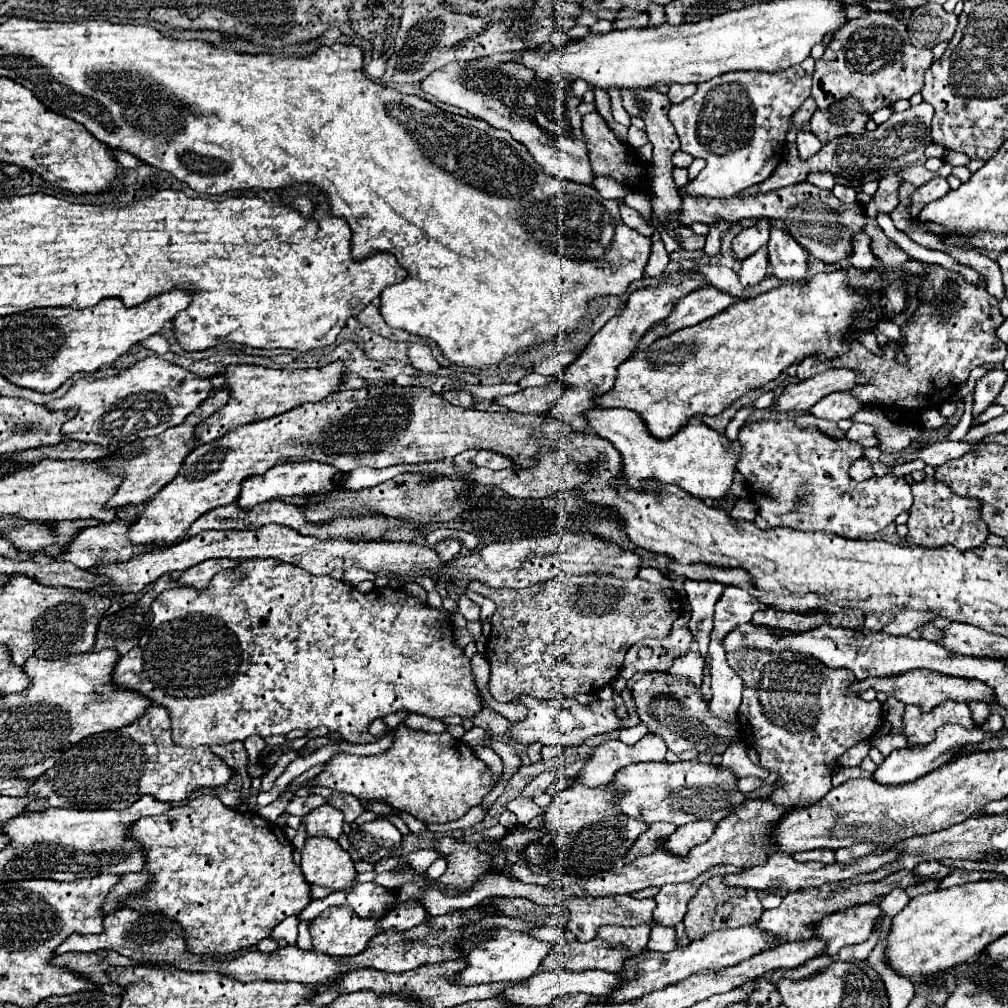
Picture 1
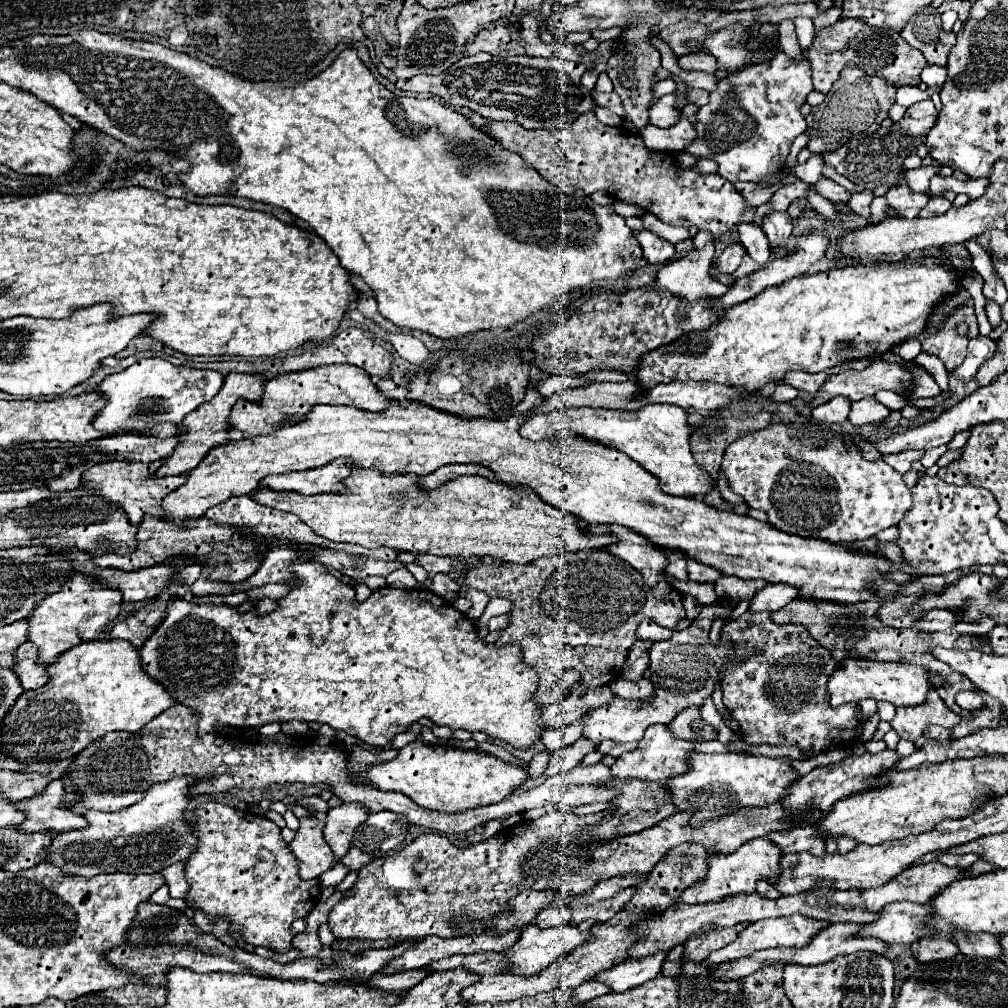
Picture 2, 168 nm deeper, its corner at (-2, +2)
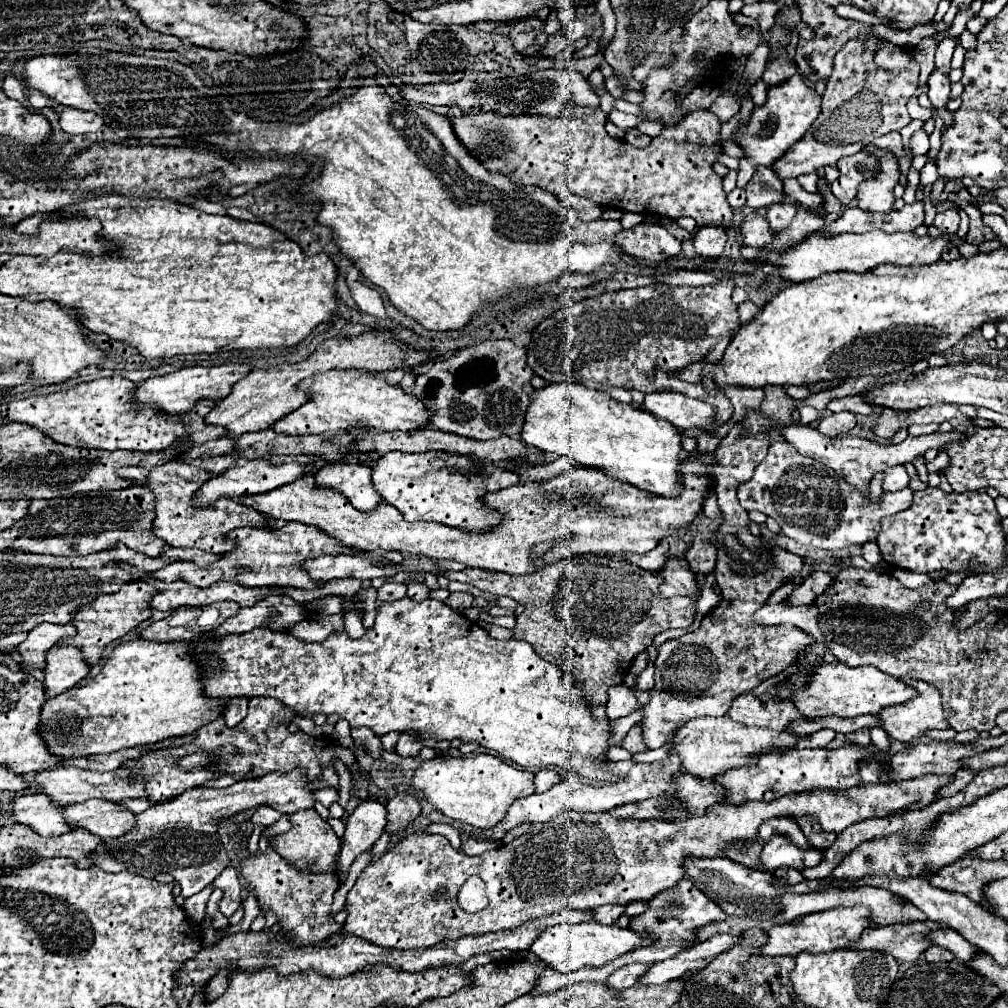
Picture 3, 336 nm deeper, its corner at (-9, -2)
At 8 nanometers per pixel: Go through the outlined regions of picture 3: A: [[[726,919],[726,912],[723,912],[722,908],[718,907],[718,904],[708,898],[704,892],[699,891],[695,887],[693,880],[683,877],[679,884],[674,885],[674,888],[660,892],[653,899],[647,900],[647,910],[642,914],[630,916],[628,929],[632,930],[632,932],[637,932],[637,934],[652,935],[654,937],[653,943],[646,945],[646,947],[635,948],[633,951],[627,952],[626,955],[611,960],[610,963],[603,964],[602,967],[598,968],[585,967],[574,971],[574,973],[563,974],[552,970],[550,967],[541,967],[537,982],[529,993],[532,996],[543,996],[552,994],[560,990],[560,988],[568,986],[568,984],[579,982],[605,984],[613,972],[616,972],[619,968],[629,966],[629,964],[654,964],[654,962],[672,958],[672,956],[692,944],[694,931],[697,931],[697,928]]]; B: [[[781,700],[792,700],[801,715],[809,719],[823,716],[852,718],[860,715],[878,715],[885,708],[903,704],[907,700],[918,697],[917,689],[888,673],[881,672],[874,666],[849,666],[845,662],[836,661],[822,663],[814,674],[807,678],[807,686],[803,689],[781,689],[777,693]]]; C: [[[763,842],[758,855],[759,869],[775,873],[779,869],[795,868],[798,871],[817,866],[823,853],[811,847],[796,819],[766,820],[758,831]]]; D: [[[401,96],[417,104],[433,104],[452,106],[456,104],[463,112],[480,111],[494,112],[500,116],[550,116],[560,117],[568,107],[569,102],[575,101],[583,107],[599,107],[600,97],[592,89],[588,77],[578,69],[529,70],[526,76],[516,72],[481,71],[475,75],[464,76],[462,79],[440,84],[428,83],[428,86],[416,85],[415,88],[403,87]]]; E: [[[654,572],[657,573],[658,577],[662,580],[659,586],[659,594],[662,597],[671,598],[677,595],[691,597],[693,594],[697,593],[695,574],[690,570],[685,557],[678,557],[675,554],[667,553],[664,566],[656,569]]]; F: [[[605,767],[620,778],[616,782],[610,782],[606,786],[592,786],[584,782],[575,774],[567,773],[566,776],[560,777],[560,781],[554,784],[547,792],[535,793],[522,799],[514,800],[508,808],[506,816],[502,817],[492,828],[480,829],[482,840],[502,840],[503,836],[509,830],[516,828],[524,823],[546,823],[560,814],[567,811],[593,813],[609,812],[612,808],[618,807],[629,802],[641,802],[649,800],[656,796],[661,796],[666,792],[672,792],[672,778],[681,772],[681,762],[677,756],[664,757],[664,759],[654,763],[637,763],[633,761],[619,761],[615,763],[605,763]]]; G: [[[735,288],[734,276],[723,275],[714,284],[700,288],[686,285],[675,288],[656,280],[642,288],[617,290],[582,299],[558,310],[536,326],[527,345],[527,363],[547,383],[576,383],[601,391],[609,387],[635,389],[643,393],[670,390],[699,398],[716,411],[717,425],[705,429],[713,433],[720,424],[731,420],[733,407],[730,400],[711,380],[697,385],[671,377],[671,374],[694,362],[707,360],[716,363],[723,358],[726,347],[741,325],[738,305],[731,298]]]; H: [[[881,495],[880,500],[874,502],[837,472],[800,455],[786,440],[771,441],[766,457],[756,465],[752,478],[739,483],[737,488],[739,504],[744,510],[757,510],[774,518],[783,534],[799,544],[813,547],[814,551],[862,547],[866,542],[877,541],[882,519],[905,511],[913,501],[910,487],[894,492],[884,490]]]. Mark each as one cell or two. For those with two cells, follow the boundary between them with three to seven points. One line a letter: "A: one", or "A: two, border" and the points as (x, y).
A: one
B: one
C: two, border (763, 843), (774, 835), (785, 835), (799, 847), (811, 847)
D: one
E: one
F: one
G: one
H: one

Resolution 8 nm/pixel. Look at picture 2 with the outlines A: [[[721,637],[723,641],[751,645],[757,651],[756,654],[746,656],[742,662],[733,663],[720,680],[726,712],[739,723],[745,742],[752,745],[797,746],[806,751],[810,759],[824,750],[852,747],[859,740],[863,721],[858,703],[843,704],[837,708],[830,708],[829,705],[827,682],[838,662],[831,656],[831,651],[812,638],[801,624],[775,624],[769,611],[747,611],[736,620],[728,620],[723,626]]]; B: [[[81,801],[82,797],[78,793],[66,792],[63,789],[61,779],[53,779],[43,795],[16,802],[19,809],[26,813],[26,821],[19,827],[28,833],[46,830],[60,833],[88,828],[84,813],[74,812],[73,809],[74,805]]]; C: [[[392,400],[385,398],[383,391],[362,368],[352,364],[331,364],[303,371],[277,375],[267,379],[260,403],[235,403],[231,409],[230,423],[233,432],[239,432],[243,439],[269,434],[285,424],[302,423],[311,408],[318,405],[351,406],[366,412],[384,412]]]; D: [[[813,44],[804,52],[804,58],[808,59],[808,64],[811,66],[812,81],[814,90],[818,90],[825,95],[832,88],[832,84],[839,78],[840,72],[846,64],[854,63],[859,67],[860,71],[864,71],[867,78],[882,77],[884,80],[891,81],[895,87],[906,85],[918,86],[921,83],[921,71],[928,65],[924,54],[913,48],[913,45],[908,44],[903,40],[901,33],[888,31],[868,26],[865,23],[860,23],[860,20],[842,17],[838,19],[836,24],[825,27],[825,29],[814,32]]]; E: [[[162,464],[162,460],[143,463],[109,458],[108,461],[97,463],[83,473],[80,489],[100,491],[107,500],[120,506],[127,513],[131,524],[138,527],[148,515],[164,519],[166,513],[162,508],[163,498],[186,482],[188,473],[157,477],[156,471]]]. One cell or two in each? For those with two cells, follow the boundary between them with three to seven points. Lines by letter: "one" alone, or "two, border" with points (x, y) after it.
A: one
B: one
C: one
D: one
E: one

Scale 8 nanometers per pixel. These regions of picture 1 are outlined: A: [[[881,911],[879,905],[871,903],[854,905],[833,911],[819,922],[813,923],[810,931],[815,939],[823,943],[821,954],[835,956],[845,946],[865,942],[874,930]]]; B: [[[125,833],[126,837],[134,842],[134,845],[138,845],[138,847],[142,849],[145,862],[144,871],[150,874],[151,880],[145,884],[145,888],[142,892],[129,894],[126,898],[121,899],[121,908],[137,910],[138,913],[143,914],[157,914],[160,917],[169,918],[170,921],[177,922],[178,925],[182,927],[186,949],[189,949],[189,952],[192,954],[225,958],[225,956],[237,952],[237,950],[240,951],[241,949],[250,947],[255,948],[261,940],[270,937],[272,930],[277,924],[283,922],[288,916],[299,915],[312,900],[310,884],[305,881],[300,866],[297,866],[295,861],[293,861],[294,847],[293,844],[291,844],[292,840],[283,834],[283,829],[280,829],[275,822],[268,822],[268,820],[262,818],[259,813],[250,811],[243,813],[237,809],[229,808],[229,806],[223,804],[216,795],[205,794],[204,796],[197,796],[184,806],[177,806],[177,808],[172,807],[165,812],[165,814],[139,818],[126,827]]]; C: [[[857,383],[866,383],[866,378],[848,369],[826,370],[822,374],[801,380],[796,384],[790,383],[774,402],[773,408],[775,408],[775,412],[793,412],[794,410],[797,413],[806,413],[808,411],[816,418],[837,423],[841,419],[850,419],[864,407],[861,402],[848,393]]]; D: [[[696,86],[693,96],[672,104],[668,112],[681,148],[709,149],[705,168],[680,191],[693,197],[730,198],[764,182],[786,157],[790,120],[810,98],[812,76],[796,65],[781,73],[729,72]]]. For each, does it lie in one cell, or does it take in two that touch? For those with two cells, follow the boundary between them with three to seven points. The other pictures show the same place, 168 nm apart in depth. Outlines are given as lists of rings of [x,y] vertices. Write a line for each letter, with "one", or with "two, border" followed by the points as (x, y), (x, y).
A: one
B: one
C: two, border (847, 391), (839, 390), (827, 393), (807, 410)
D: one

